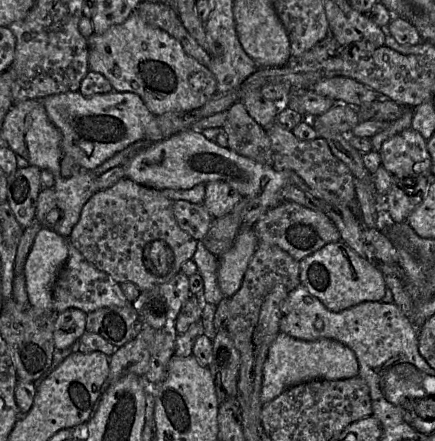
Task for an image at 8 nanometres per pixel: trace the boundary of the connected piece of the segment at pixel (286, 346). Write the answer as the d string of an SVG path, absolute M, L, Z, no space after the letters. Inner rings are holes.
M280 332L270 346L263 368L261 401L269 403L285 390L312 380L339 380L359 375L359 362L355 352L344 343L329 338L315 341L300 340Z

